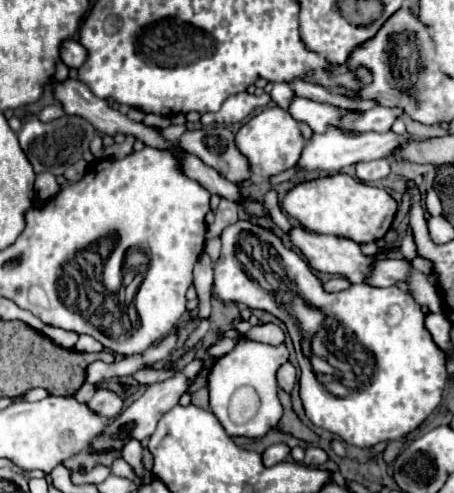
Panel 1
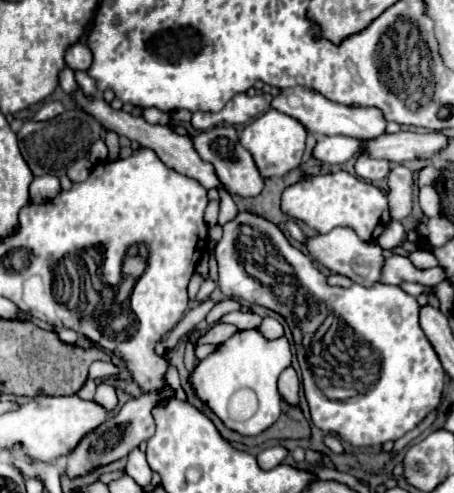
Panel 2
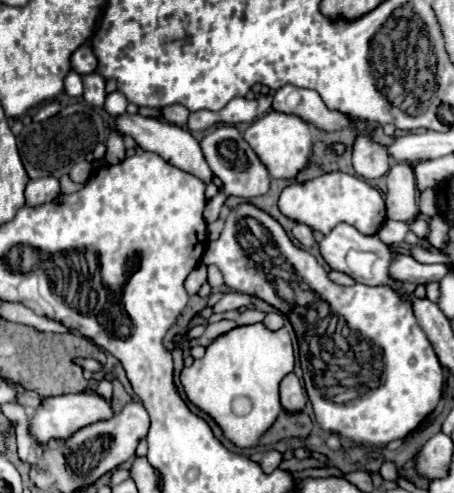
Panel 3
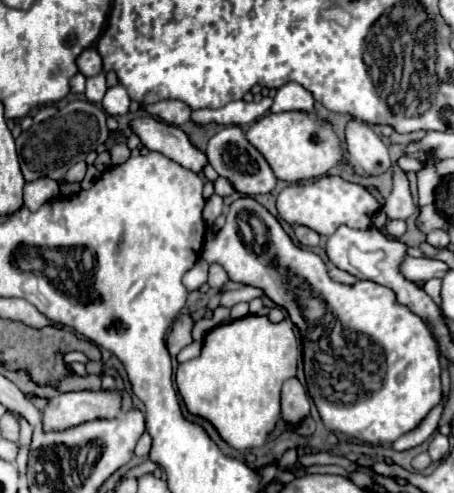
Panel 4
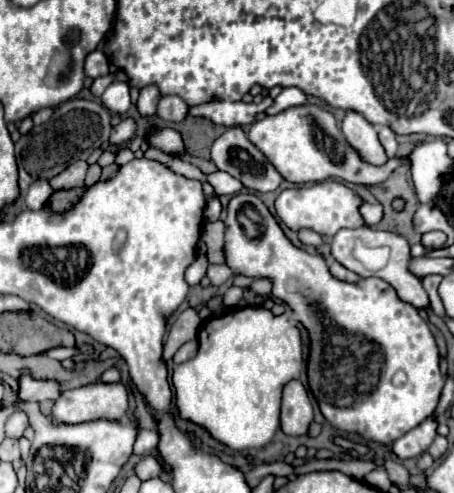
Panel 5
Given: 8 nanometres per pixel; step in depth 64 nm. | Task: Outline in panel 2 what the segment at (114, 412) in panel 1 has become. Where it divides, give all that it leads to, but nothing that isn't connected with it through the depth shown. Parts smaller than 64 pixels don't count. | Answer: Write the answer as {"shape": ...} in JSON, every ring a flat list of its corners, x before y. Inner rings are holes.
{"shape":[[106,382,98,384,96,394,94,394,94,402,96,402,96,404,100,404,104,410,112,412,112,410,118,406,118,396,116,396,116,390,114,390,110,384,106,384]]}

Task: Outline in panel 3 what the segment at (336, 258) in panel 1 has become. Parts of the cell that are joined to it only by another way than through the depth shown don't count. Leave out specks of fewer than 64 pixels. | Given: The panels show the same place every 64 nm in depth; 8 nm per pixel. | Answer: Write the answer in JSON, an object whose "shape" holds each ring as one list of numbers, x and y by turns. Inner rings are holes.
{"shape":[[338,224,330,234,326,234,318,242,318,248,320,248,322,258,326,260,326,264,332,270,344,272,360,284,368,284,368,286,386,284,386,286,392,286,392,288,400,288,398,282,394,282,388,276,388,268,390,268,390,262,394,258,394,252,392,252,390,246,380,242,378,236,364,236,356,228,352,228,350,224]]}

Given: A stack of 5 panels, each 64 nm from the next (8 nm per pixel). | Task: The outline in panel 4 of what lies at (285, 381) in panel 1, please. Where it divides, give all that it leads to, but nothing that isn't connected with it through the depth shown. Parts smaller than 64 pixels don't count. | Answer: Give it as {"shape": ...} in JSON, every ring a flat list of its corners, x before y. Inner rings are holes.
{"shape":[[288,378,282,386,282,418,296,426,310,412,310,400,298,378]]}

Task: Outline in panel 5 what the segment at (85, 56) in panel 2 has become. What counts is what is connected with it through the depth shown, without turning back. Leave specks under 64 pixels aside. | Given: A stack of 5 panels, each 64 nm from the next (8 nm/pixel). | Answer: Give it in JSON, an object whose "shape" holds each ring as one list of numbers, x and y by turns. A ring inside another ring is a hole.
{"shape":[[100,48,92,50,84,60,84,72,88,78,98,78,108,74,108,60]]}

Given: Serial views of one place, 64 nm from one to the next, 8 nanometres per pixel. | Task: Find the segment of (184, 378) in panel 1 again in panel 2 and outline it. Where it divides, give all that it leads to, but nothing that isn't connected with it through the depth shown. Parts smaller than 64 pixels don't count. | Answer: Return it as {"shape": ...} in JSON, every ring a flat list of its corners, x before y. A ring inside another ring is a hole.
{"shape":[[164,386,160,392,144,392,140,394,138,398,132,398,128,400,120,412,116,416,112,416,106,424,102,424,100,428,96,428,94,432,90,432,82,442,80,446,72,452,70,456,70,462,68,462,68,474,70,476,78,476,78,474,86,474,88,470,96,468,96,466,102,466,102,464,108,464,108,462,114,462,118,458,124,458,128,456,128,452,138,446,140,442,148,440,154,432,154,418,152,418,152,408,158,406,158,404,166,404,170,398,174,398,174,388,172,386]]}

